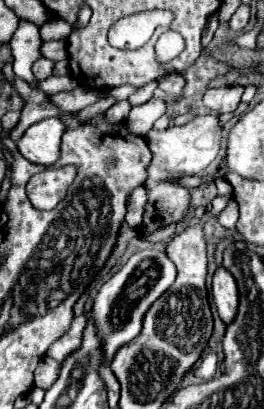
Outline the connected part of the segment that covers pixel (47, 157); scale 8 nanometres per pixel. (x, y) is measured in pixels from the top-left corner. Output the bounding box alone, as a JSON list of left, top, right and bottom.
[16,118,65,166]

